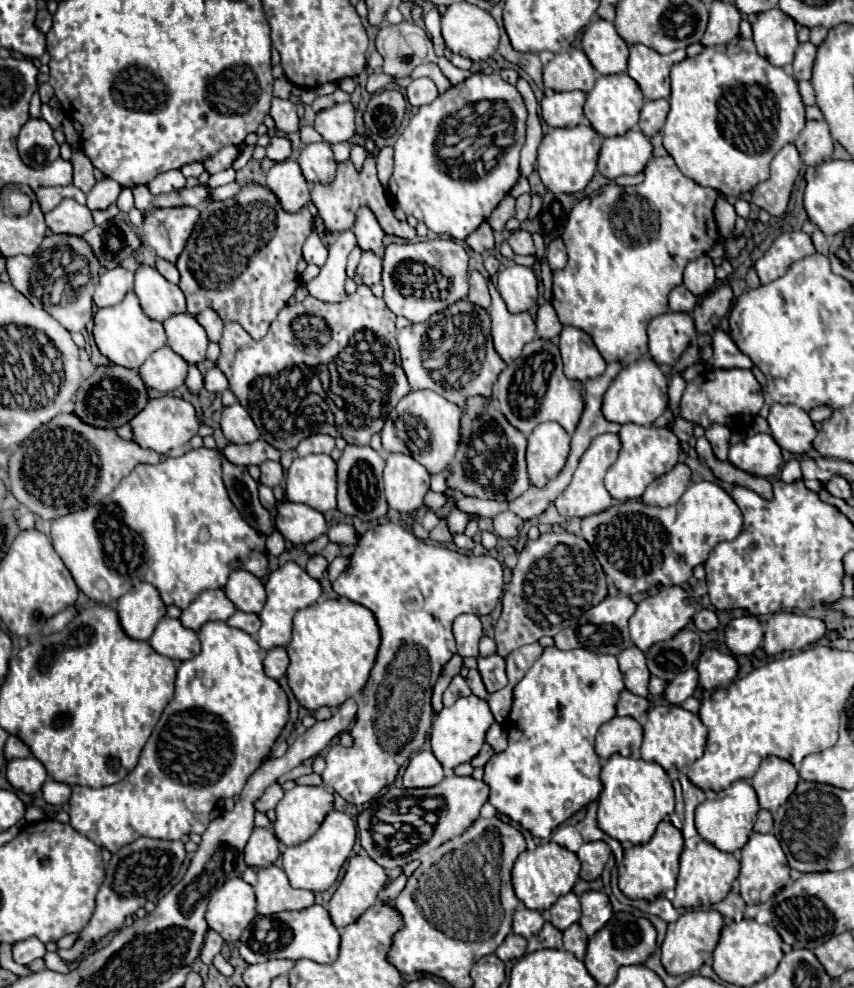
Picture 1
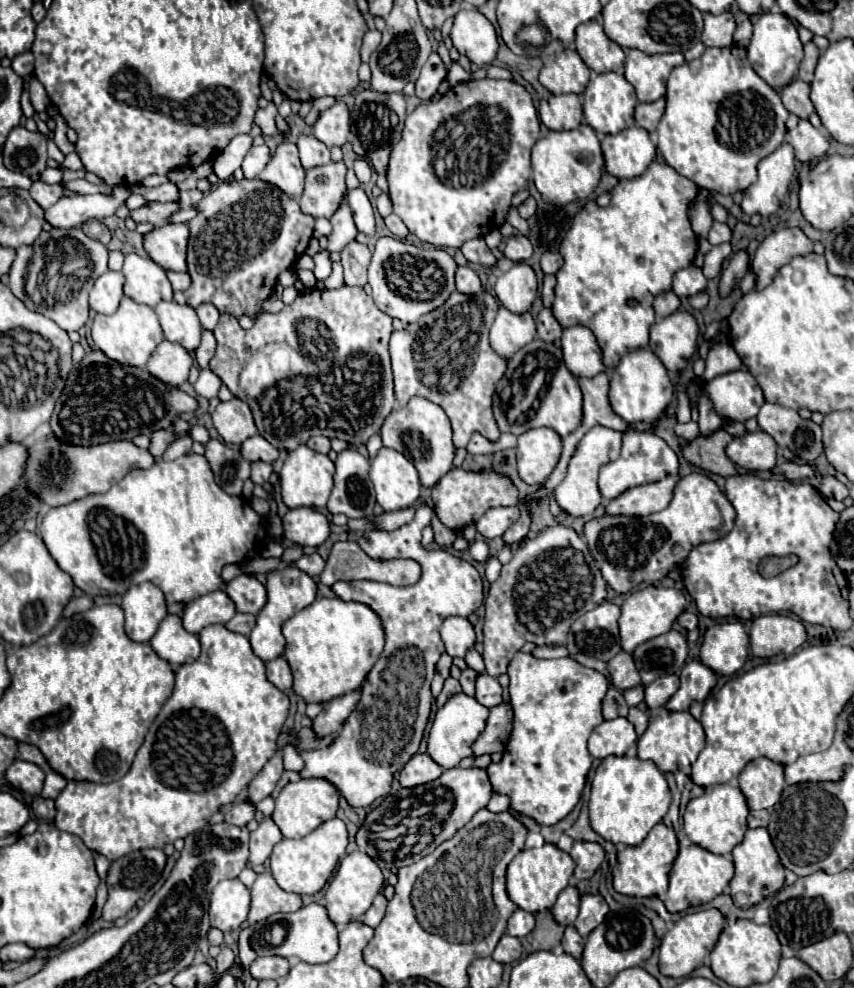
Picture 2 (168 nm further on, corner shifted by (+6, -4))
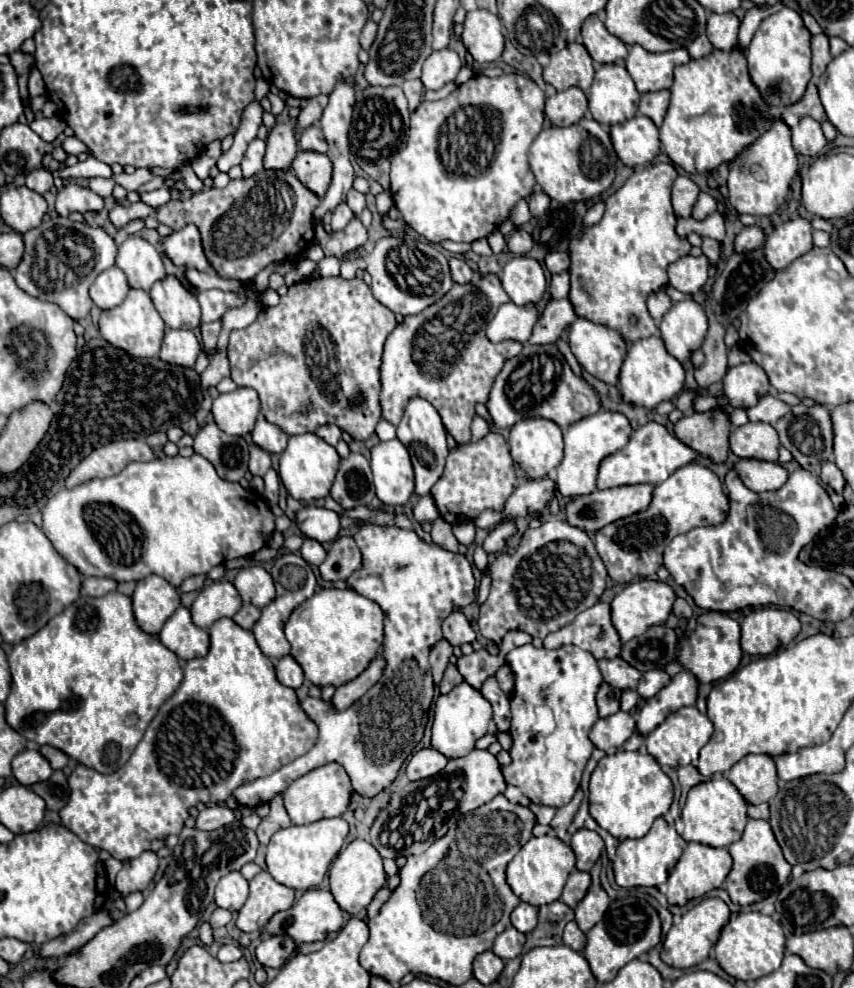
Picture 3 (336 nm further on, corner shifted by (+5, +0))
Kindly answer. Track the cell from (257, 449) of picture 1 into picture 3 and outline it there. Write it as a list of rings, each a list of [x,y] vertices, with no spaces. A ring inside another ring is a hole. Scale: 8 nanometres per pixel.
[[[260,416],[256,420],[256,426],[252,430],[252,440],[258,448],[266,450],[268,454],[280,454],[280,452],[284,452],[284,448],[288,444],[288,436],[278,426],[266,422],[264,416]]]

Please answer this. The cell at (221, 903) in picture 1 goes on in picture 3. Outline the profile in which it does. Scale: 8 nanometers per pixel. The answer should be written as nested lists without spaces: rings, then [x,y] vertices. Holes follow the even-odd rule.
[[[240,872],[226,874],[216,886],[216,906],[238,912],[248,898],[248,882]]]

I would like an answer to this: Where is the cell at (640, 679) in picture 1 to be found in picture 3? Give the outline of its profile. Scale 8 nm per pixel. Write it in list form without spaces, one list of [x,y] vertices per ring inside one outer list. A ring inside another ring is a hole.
[[[616,656],[614,660],[600,660],[598,664],[600,664],[600,672],[608,684],[612,684],[618,690],[626,690],[626,688],[636,690],[642,674],[636,668],[632,668],[630,664],[626,664],[626,660],[622,660],[622,656]]]

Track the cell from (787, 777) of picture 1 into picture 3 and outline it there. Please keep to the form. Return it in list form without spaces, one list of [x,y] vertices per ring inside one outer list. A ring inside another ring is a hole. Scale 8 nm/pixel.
[[[748,754],[732,766],[728,778],[748,804],[762,804],[778,794],[778,774],[772,756]]]

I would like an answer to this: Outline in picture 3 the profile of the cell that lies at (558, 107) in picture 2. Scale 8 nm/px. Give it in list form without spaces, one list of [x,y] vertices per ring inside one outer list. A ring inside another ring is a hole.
[[[568,88],[568,90],[562,90],[562,92],[555,90],[552,95],[547,95],[546,90],[544,92],[546,102],[544,112],[554,126],[572,126],[588,110],[586,94],[580,88]]]

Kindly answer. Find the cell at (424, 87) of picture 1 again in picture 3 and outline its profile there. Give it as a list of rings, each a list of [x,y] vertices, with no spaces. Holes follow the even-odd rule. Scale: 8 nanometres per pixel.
[[[450,48],[432,52],[422,68],[422,84],[426,90],[440,90],[446,82],[456,80],[458,70],[462,68],[462,60]]]

